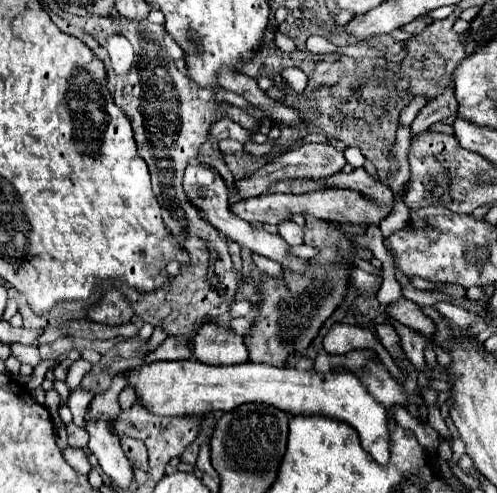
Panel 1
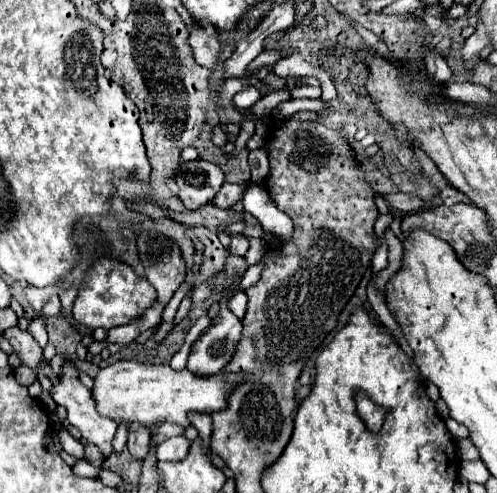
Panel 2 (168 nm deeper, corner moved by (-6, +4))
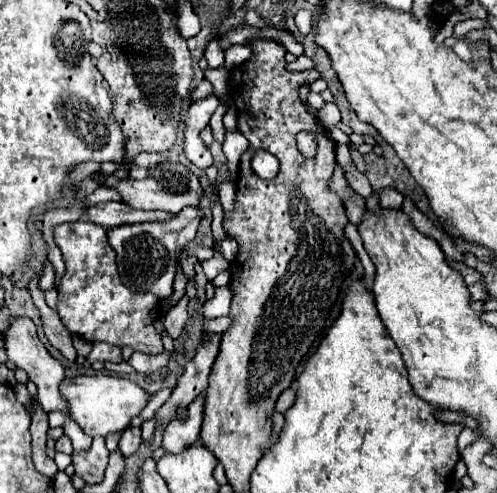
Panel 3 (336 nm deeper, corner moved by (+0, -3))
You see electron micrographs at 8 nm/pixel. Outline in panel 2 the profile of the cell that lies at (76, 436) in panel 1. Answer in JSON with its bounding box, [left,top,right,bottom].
[85,445,105,467]

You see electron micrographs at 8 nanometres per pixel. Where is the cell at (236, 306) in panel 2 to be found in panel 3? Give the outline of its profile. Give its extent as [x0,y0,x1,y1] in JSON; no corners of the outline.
[203,316,231,332]

